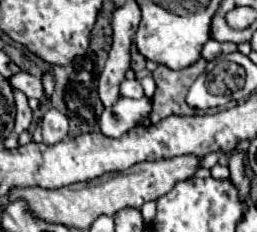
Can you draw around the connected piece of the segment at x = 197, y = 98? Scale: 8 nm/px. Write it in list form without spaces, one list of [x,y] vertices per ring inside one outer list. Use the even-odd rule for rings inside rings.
[[[201,74],[193,86],[189,88],[189,94],[187,94],[187,104],[191,108],[197,108],[197,110],[207,110],[207,108],[215,108],[215,106],[223,106],[231,100],[231,96],[213,96],[209,94],[209,90],[205,88],[205,74]]]

